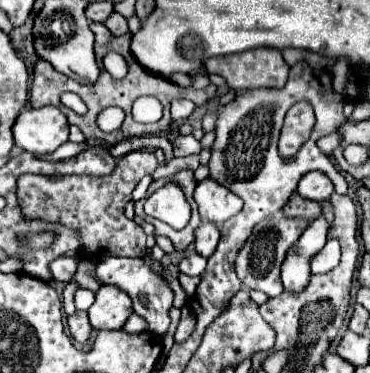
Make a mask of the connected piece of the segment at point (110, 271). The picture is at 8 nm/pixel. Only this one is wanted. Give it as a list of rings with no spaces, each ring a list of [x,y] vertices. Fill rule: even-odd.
[[[108,257],[100,263],[96,263],[92,277],[98,279],[102,285],[110,283],[118,289],[122,289],[124,293],[130,295],[130,299],[134,301],[134,313],[138,313],[140,317],[144,317],[150,325],[152,333],[166,333],[168,325],[170,325],[170,317],[168,311],[172,307],[172,291],[170,287],[162,281],[162,277],[148,273],[148,269],[144,269],[144,263],[140,259],[128,259],[128,257]]]

